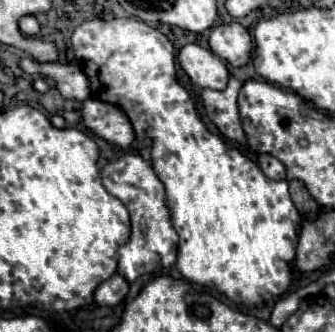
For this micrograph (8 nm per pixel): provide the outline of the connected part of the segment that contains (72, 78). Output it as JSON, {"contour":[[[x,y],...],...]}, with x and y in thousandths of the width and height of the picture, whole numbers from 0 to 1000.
{"contour":[[[78,172],[78,178],[60,184],[60,202],[90,226],[149,232],[173,256],[173,274],[203,298],[257,304],[257,298],[275,292],[257,220],[233,196],[209,196],[209,190],[113,190],[113,184]]]}

